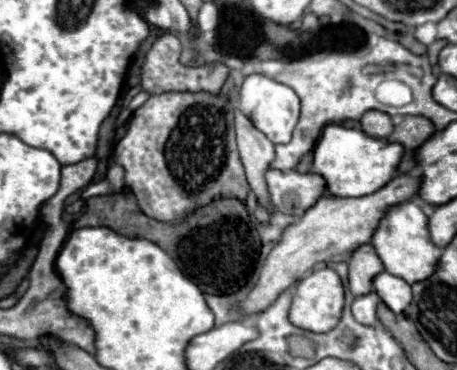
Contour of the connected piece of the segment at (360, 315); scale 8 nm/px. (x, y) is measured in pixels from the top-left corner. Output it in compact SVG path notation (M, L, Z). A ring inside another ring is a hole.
M372 291L368 295L356 297L352 303L352 315L358 323L362 325L378 325L378 317L376 317L376 305L378 305L380 297Z

